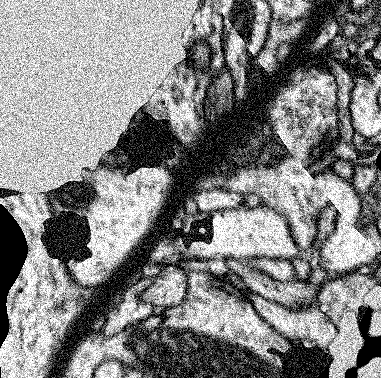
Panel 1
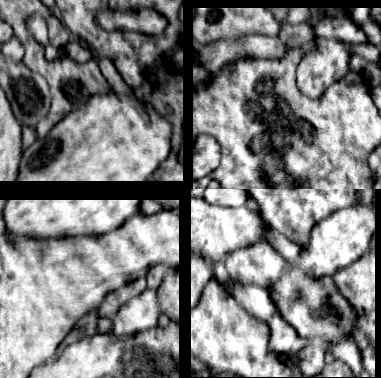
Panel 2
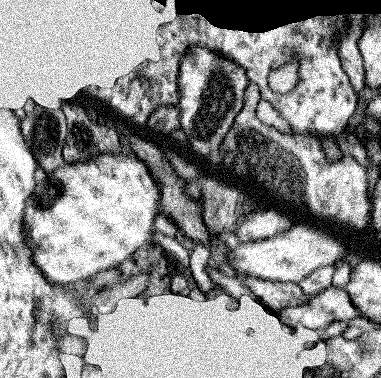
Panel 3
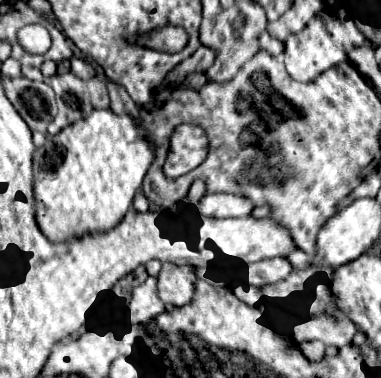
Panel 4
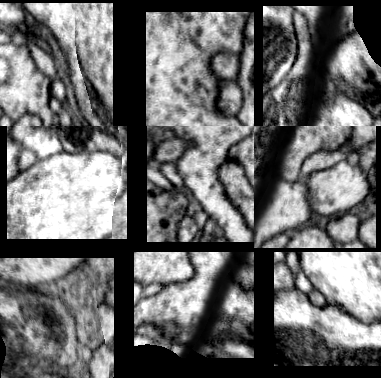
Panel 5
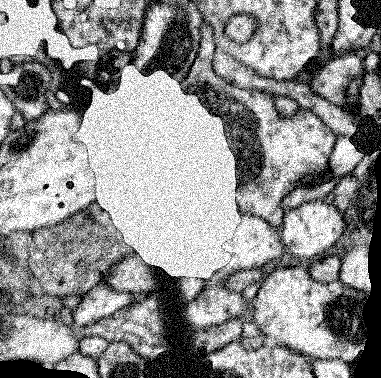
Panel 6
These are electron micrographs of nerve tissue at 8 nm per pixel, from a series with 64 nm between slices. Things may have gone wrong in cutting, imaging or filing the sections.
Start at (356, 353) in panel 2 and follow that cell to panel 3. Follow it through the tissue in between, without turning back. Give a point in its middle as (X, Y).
(331, 307)

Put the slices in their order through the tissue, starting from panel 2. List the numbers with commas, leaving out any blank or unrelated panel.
2, 4, 1, 3, 6, 5

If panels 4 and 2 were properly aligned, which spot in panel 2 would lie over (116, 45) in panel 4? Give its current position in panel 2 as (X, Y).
(101, 25)

